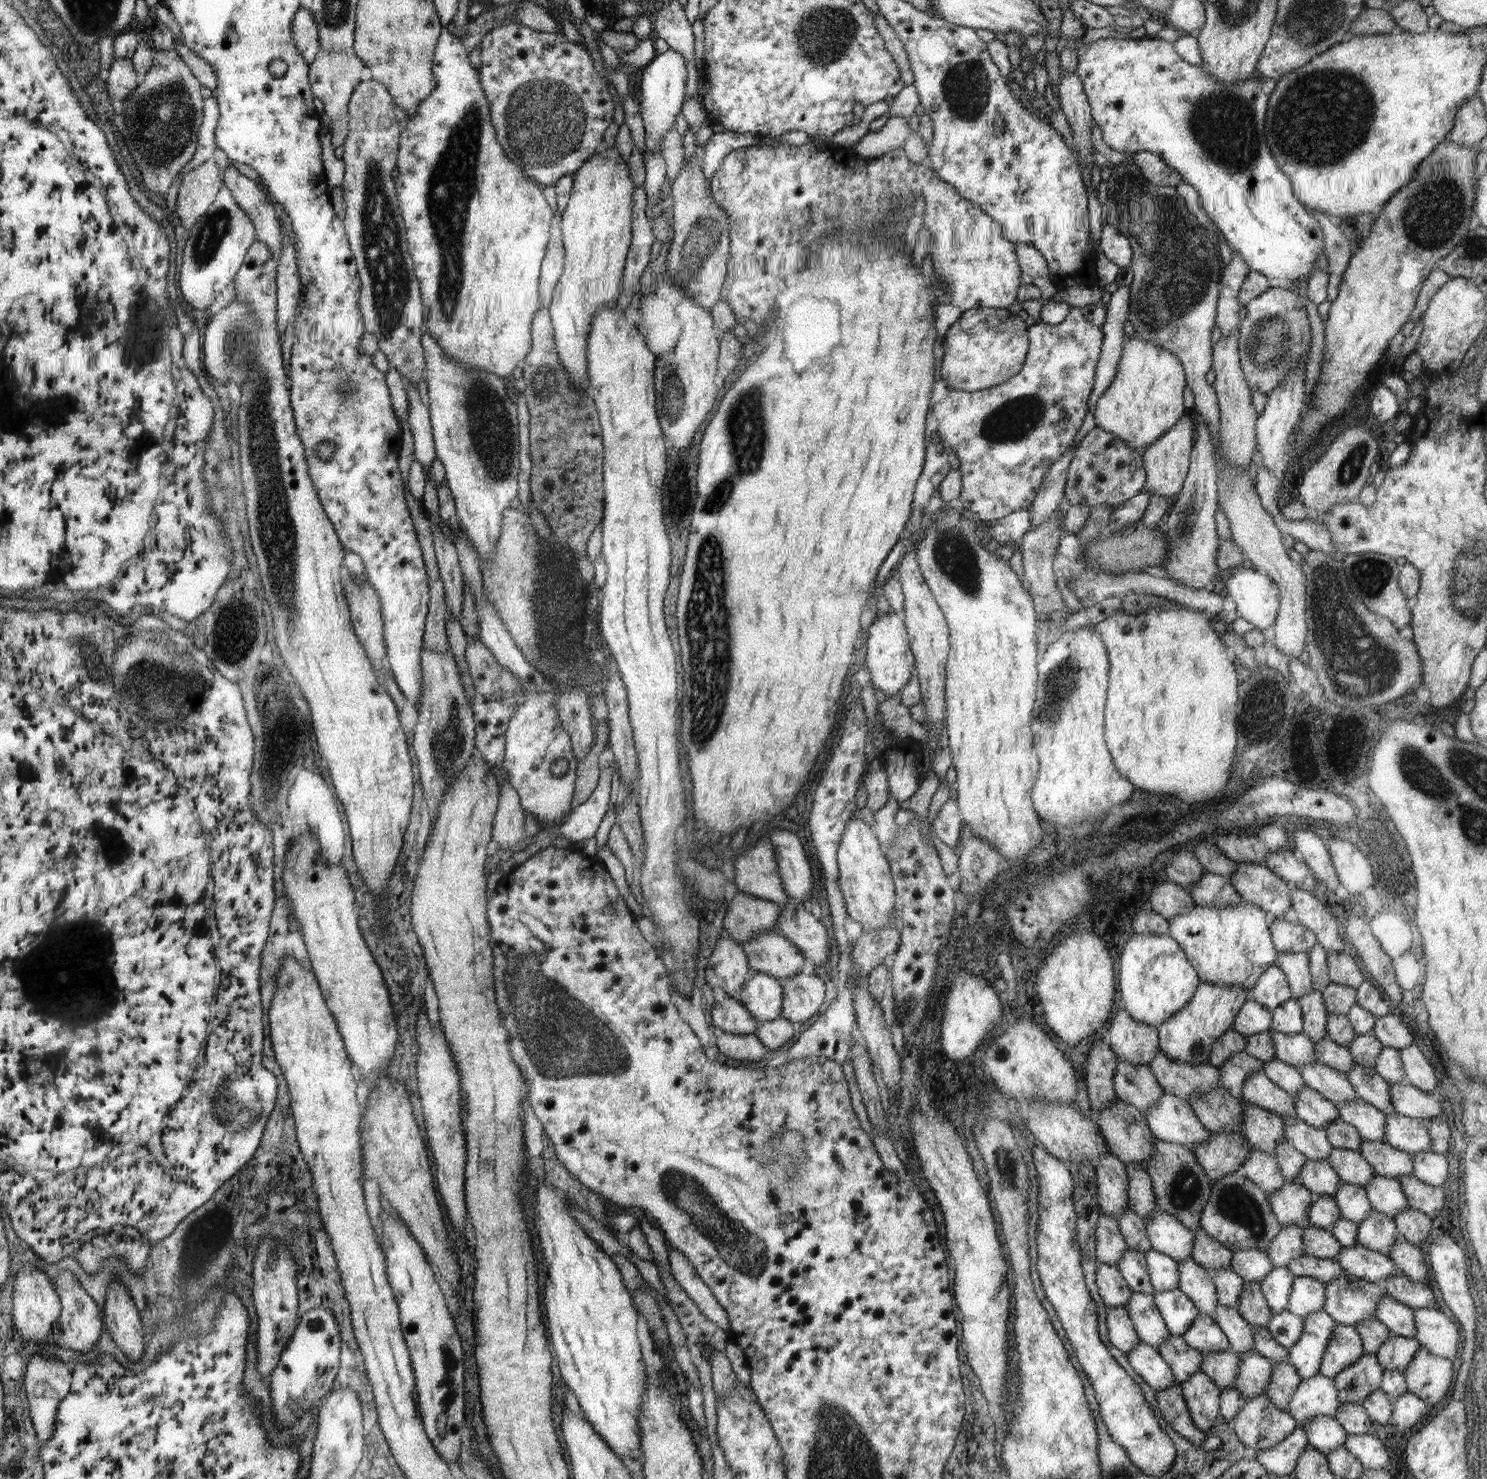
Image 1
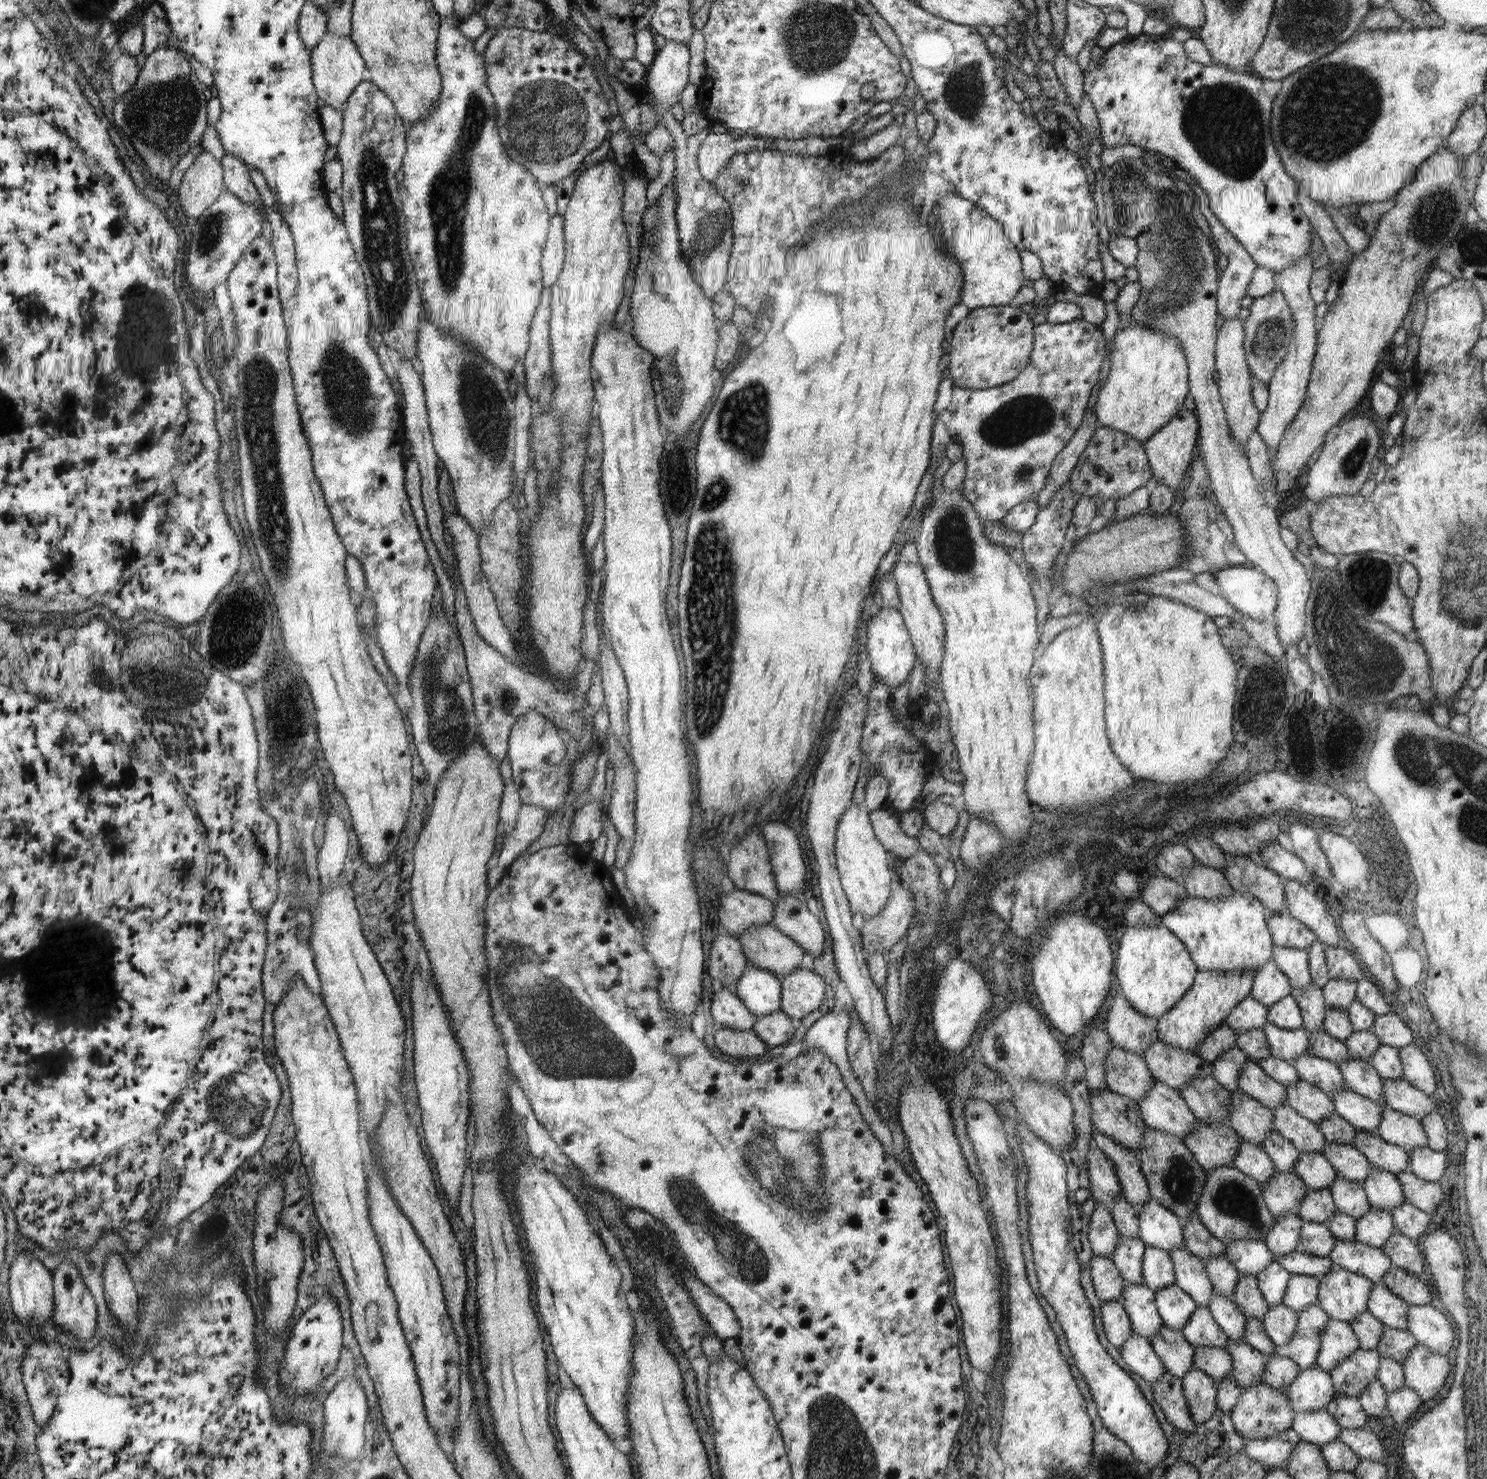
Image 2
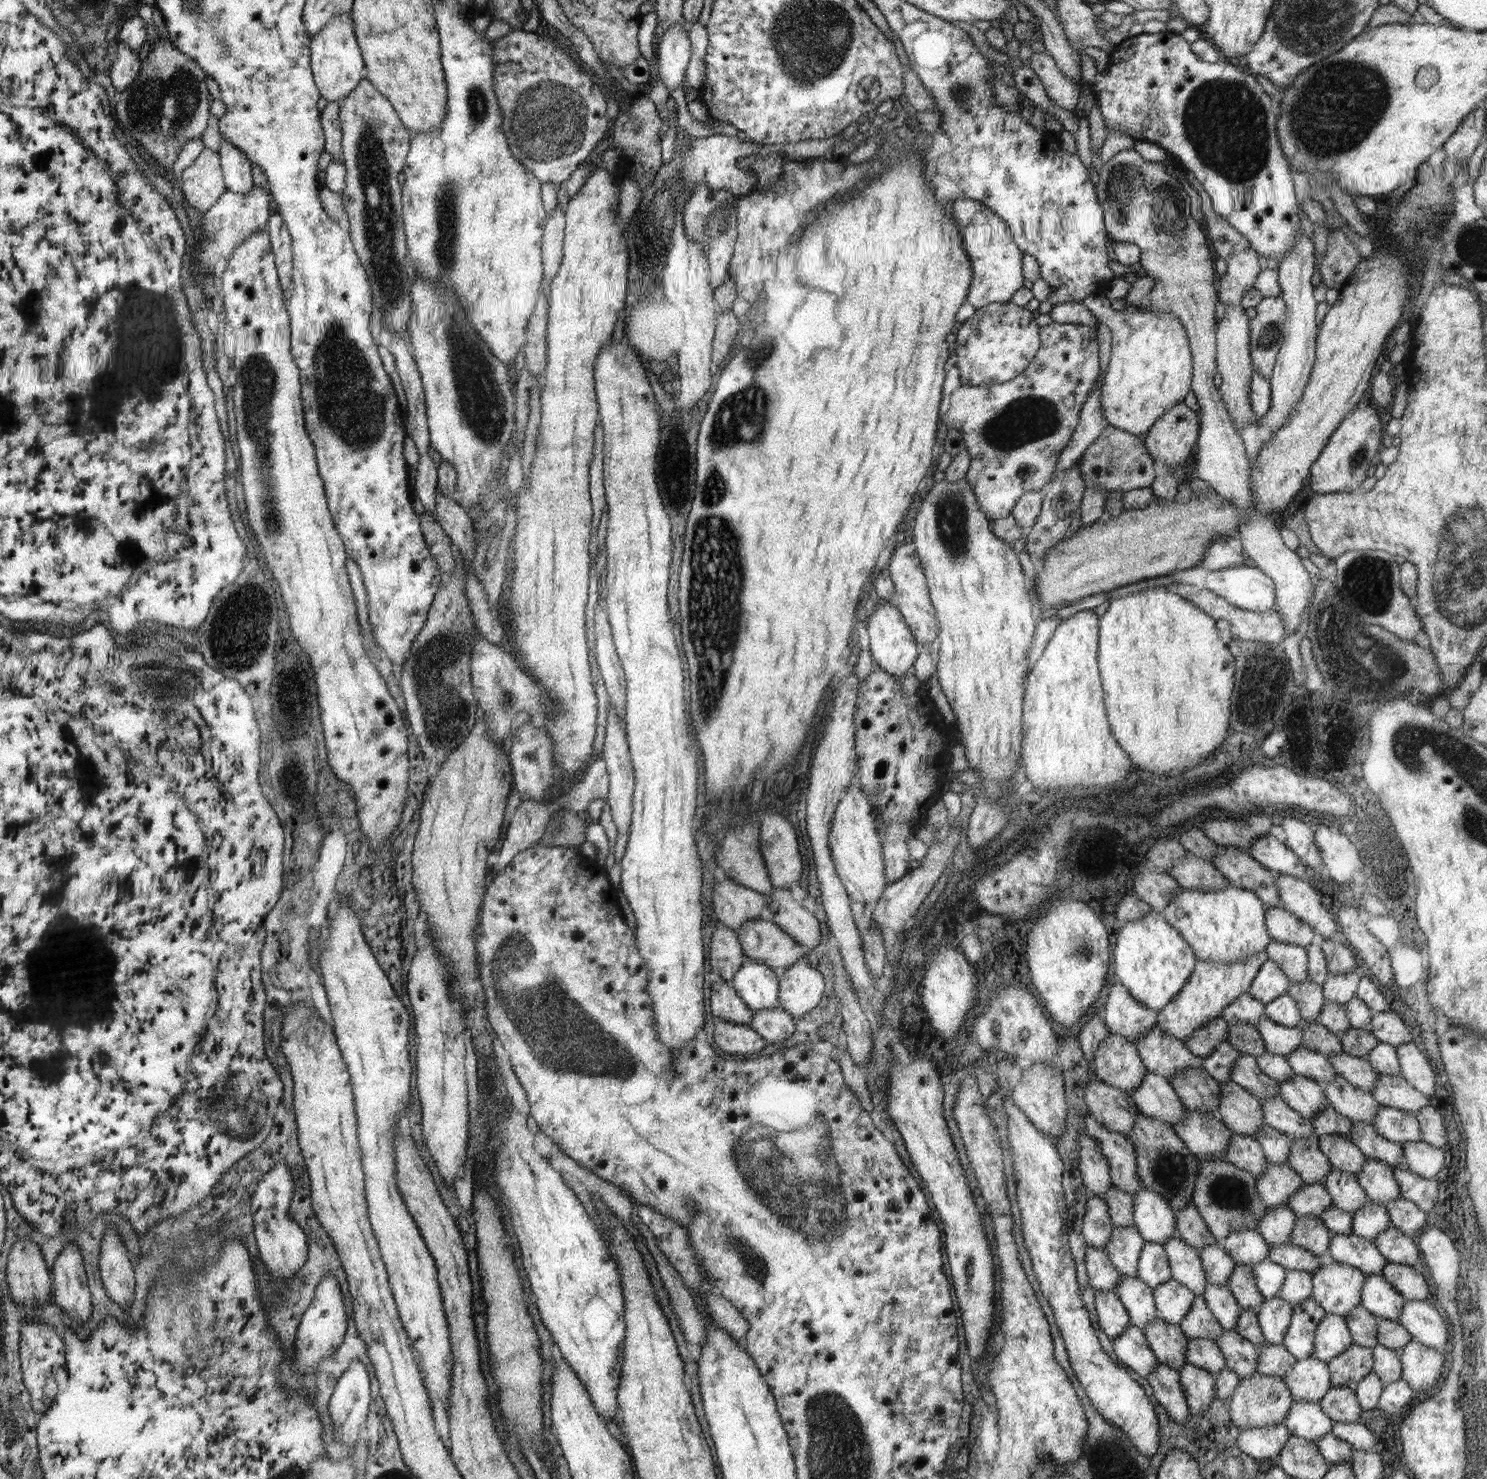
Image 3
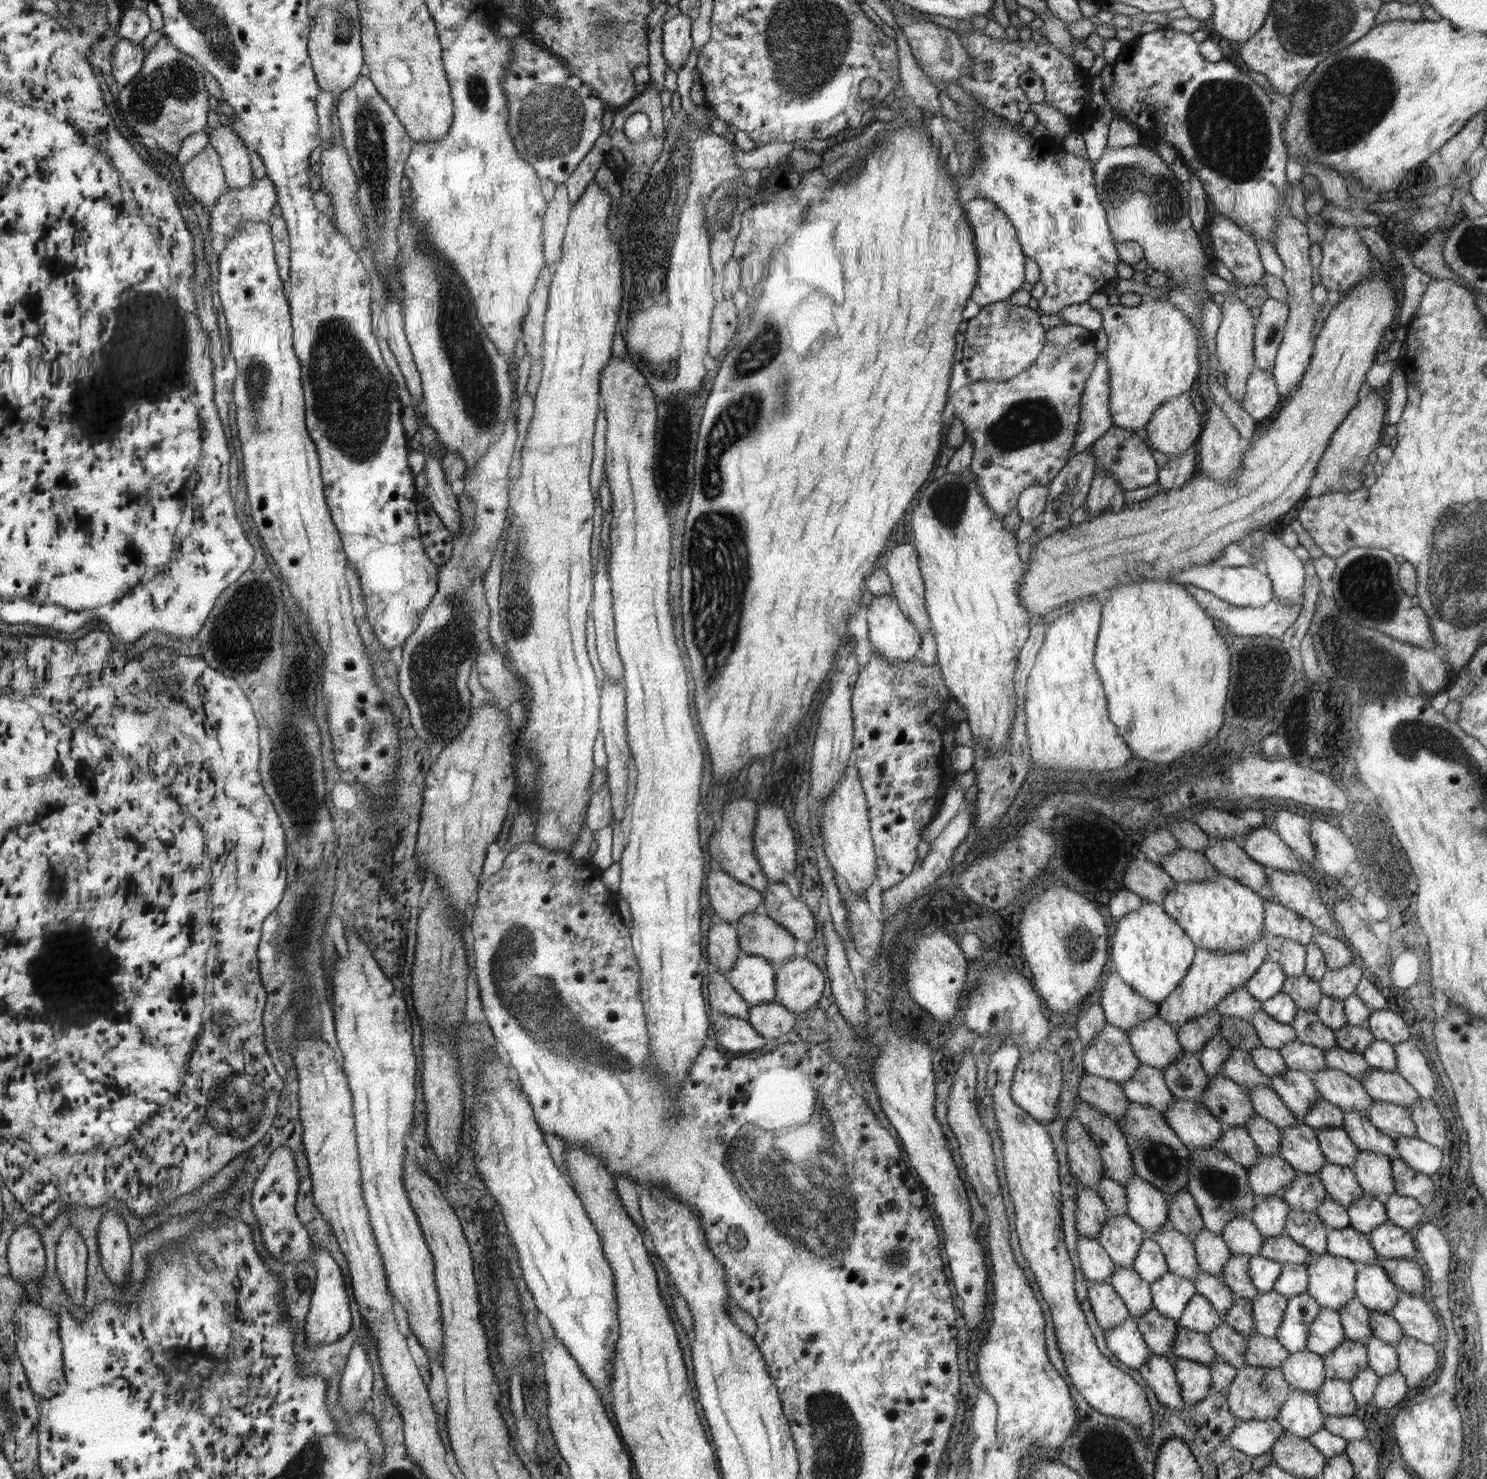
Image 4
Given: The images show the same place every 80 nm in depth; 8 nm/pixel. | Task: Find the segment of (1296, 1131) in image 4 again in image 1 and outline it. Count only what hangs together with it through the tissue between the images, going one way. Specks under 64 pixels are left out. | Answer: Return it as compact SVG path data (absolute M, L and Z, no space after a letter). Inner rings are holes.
M1310 1159L1300 1171L1298 1182L1316 1195L1330 1196L1336 1194L1341 1184L1340 1177L1327 1160Z

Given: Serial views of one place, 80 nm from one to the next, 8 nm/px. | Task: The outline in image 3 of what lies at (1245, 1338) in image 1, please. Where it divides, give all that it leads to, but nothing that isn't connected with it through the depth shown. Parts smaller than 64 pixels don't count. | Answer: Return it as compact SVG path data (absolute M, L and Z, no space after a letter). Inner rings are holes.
M1207 1283L1203 1297L1223 1330L1235 1330L1242 1308L1232 1291L1227 1286Z

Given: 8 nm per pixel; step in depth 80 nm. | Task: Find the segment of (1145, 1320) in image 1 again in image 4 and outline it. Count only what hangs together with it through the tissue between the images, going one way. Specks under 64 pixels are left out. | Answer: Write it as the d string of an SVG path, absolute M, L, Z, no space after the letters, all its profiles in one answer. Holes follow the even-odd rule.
M1116 1266L1110 1283L1129 1310L1129 1316L1141 1316L1153 1308L1151 1284L1147 1283L1131 1266Z

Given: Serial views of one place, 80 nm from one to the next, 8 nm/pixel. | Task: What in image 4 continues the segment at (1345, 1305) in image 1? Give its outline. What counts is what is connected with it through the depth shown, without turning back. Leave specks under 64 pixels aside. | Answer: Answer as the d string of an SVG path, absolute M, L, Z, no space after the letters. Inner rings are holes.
M1311 1252L1307 1264L1309 1283L1307 1293L1321 1307L1340 1310L1355 1297L1358 1264L1328 1252Z

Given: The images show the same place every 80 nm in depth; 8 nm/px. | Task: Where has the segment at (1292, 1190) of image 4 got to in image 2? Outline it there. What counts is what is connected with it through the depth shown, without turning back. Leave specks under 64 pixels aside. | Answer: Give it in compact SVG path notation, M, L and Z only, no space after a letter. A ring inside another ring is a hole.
M1329 1189L1320 1191L1309 1190L1306 1196L1302 1197L1297 1206L1297 1214L1302 1220L1328 1224L1329 1220L1338 1210L1334 1204L1333 1196Z

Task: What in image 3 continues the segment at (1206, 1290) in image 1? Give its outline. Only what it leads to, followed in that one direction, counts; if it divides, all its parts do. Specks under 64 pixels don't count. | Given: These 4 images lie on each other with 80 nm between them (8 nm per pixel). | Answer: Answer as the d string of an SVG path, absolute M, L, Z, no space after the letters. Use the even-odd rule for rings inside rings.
M1174 1236L1162 1244L1174 1280L1189 1288L1195 1296L1203 1296L1207 1278L1199 1257L1199 1252L1179 1236Z

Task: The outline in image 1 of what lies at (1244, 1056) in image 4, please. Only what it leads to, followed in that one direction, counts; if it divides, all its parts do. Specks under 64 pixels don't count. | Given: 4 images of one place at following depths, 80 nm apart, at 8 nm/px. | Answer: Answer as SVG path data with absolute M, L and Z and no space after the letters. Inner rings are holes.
M1263 1070L1253 1072L1245 1080L1243 1098L1250 1104L1275 1112L1278 1116L1297 1116L1295 1098L1276 1086Z

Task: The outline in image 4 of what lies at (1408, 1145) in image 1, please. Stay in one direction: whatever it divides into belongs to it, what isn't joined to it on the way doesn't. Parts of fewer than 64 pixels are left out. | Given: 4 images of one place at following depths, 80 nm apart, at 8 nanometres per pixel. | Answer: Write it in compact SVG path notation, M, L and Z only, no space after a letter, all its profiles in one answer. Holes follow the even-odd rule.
M1374 1100L1366 1115L1380 1132L1394 1140L1400 1136L1416 1137L1417 1128L1410 1108Z

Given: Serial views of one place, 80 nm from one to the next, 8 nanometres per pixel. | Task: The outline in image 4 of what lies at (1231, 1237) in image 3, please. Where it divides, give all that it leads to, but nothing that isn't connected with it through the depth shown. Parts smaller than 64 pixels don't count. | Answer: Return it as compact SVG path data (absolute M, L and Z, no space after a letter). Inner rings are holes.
M1241 1214L1229 1220L1222 1232L1225 1244L1232 1254L1258 1256L1265 1238L1249 1215Z

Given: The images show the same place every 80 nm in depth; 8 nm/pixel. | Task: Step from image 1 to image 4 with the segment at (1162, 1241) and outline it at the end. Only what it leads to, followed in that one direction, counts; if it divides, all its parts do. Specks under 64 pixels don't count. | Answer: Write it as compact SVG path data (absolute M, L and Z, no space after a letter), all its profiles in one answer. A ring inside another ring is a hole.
M1137 1174L1124 1188L1127 1192L1127 1215L1143 1228L1146 1237L1153 1236L1161 1226L1170 1225L1169 1200L1163 1192Z

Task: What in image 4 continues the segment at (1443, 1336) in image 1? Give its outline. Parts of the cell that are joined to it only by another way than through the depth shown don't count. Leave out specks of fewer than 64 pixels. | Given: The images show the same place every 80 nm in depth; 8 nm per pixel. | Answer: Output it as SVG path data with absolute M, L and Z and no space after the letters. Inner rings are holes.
M1402 1292L1391 1315L1403 1328L1405 1336L1424 1344L1436 1344L1442 1336L1436 1313L1432 1312L1423 1296Z

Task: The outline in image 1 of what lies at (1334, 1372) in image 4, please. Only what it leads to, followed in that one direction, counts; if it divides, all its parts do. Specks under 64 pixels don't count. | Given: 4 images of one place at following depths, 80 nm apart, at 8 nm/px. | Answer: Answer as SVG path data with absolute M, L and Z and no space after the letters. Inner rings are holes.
M1362 1354L1352 1366L1334 1377L1340 1403L1362 1403L1368 1395L1380 1389L1384 1373L1376 1354Z

